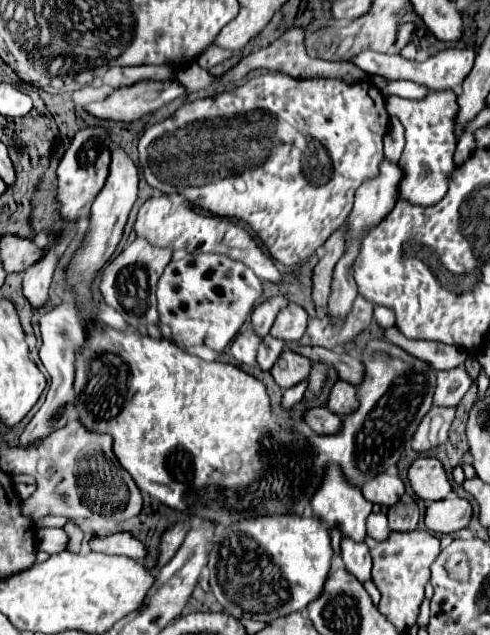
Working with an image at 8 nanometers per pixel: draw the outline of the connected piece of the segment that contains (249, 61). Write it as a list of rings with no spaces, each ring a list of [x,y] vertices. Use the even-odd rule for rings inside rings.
[[[294,28],[294,30],[288,30],[284,32],[276,42],[272,42],[268,48],[264,50],[258,50],[258,52],[252,52],[248,56],[244,56],[232,70],[228,70],[220,80],[222,82],[236,82],[236,80],[242,80],[250,70],[254,68],[266,68],[266,70],[274,70],[274,72],[282,72],[282,74],[288,74],[292,78],[340,78],[344,82],[360,82],[360,80],[366,80],[366,72],[360,70],[358,66],[354,66],[351,62],[342,61],[322,61],[320,59],[313,59],[306,54],[306,48],[304,48],[304,30],[300,28]]]

